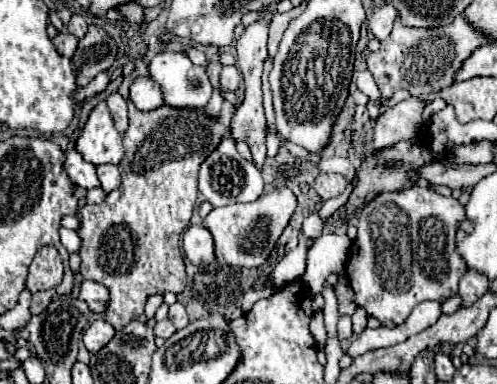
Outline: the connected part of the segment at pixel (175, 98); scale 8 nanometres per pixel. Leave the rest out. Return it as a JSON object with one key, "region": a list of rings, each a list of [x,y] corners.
{"region":[[[160,52],[154,56],[154,60],[148,66],[150,76],[162,86],[164,102],[172,108],[186,108],[186,110],[200,110],[204,108],[212,98],[212,84],[208,80],[208,74],[204,66],[196,66],[190,62],[190,58],[182,52]]]}

